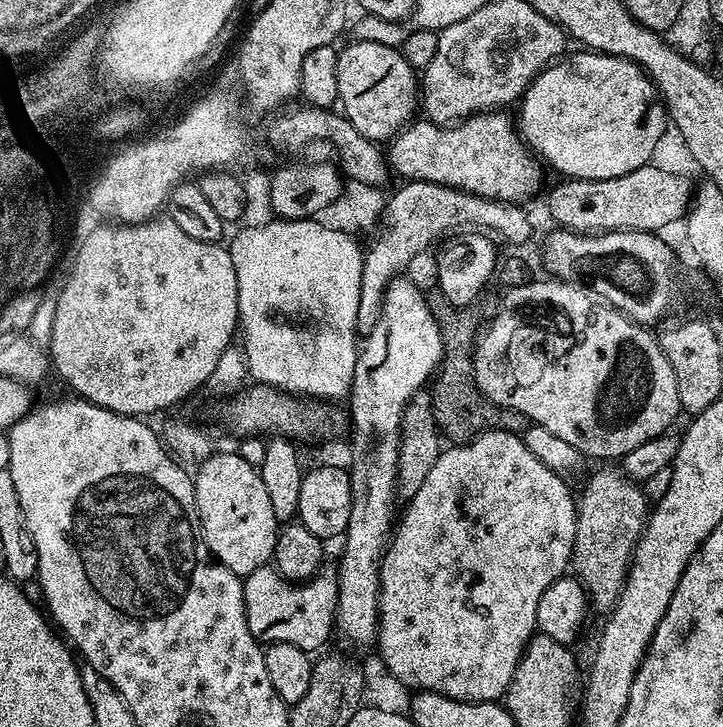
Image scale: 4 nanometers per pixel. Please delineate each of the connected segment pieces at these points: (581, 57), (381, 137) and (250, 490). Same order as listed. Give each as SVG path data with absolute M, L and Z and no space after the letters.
M576 51L580 52L543 68L520 97L518 131L524 143L547 167L574 180L618 178L645 167L666 125L664 106L657 102L652 81L624 56Z
M357 39L351 43L338 52L338 104L344 107L341 108L342 115L367 140L391 141L413 123L417 115L415 112L418 112L418 101L422 96L417 69L412 68L400 48Z
M216 450L195 469L194 487L200 534L212 555L241 578L265 567L274 554L278 521L259 468L250 466L239 451Z

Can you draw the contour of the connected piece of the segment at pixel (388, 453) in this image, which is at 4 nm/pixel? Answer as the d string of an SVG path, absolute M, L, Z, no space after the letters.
M400 274L388 281L388 286L384 290L384 300L380 303L380 317L376 319L374 330L370 330L362 340L362 347L359 349L354 374L352 375L352 390L350 401L352 400L352 424L356 429L352 432L352 468L350 475L352 477L352 505L350 506L350 522L348 531L342 537L344 543L344 553L340 556L340 568L336 572L336 581L338 582L338 606L336 607L336 623L334 632L337 637L341 636L352 648L372 648L376 642L376 627L380 625L380 559L384 556L384 550L390 543L390 537L394 531L394 517L397 515L396 507L396 471L398 470L398 452L400 449L400 419L404 413L404 408L410 402L410 398L421 391L429 383L433 374L439 369L444 359L444 338L440 331L437 317L434 315L425 293L420 293L420 288L412 280L407 280L407 275Z

